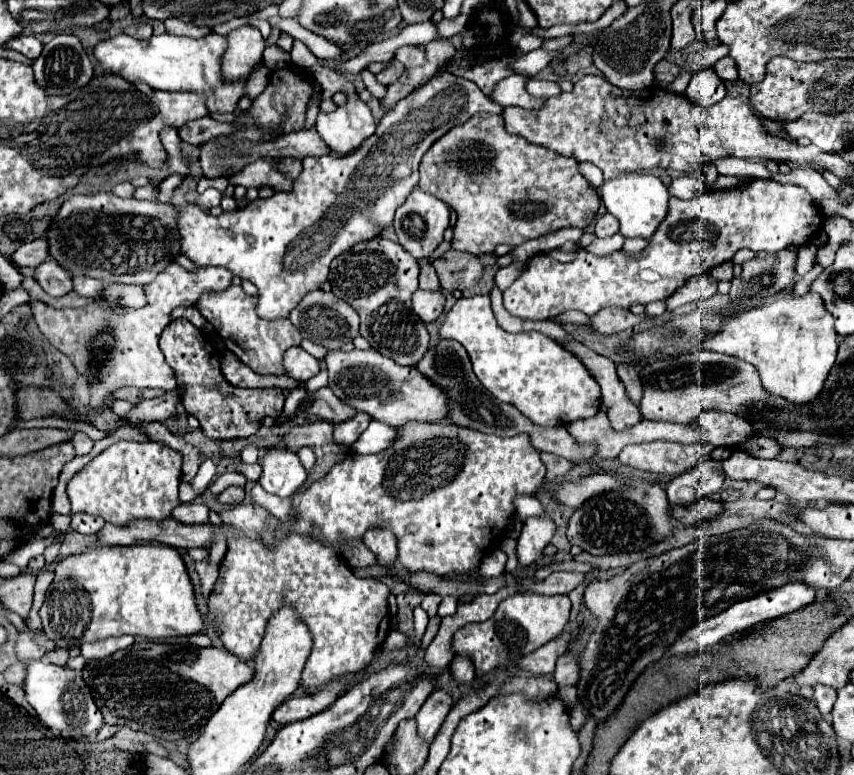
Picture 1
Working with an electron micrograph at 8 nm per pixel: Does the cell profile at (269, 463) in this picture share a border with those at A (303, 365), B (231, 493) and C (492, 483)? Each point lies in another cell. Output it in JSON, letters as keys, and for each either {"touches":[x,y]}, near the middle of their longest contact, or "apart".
{"A":"apart","B":"apart","C":{"touches":[298,489]}}

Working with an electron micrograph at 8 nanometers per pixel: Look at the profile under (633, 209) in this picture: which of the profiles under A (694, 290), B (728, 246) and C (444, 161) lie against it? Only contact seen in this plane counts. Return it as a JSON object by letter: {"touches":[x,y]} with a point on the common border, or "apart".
{"A":"apart","B":{"touches":[662,219]},"C":{"touches":[598,194]}}

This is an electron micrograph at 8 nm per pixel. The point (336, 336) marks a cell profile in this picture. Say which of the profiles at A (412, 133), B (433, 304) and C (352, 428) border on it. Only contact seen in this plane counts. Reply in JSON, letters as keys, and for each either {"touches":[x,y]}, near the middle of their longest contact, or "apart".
{"A":{"touches":[302,299]},"B":"apart","C":"apart"}

